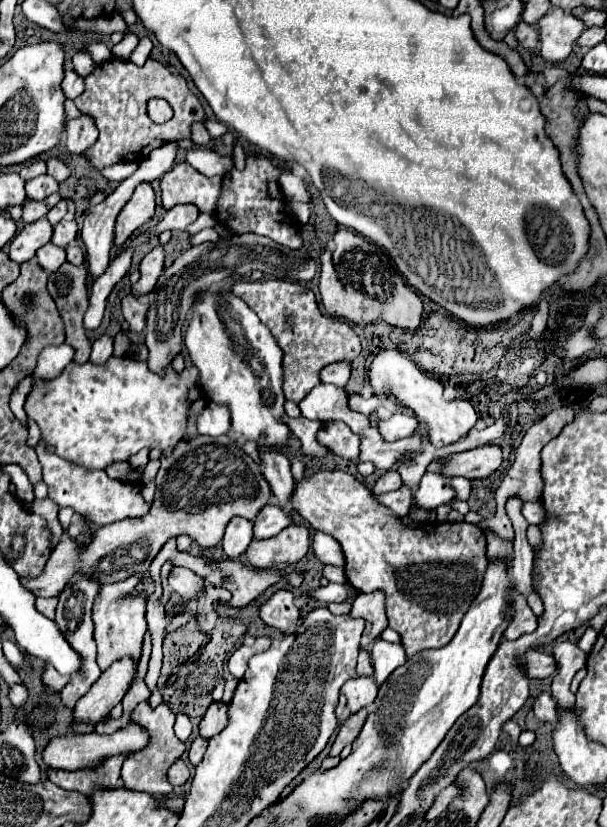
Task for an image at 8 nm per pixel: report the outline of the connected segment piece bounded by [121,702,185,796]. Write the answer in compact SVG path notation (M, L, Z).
M141 702L135 708L131 720L139 722L141 726L145 726L151 732L151 744L147 748L139 750L139 754L131 754L125 758L123 768L121 768L123 784L129 790L141 790L141 792L147 792L153 796L167 796L173 790L173 786L167 782L167 770L185 752L185 744L173 732L175 714L167 704L159 704L157 708L151 708L147 702Z

